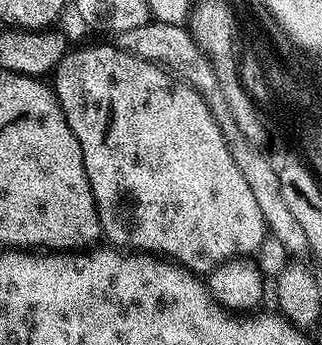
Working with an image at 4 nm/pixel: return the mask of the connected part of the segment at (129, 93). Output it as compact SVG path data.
M114 43L111 44L91 44L88 48L72 47L67 55L61 58L61 62L55 67L53 73L55 97L59 100L61 110L73 134L77 134L77 142L81 142L85 174L93 190L97 214L103 227L103 236L111 239L108 241L120 250L166 258L196 274L212 272L214 268L227 260L247 258L258 253L263 241L269 235L267 223L261 218L261 210L257 207L253 193L249 190L241 170L237 170L237 162L233 162L233 154L229 154L227 139L223 137L222 130L217 126L209 106L201 98L199 91L182 79L176 78L168 69L158 64L151 64L139 56L134 56L132 52L126 52Z

